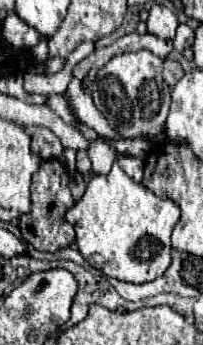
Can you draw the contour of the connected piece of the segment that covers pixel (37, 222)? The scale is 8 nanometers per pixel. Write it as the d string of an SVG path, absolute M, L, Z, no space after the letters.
M59 159L43 161L39 171L33 175L31 183L31 211L19 219L19 229L23 239L37 251L61 251L75 241L73 227L65 221L65 213L75 205L69 191L69 173Z

